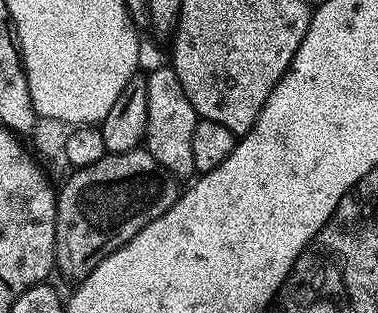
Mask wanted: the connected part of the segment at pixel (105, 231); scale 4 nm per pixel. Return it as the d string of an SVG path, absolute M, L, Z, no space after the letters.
M146 149L127 151L117 155L106 153L98 161L94 161L94 165L73 170L71 174L72 176L65 181L64 188L59 188L56 197L56 267L59 270L64 270L68 275L73 275L73 280L76 281L83 279L89 271L93 271L100 264L101 259L104 259L110 253L114 253L122 245L126 245L126 241L130 241L143 227L150 225L150 221L162 217L162 213L166 213L166 209L170 209L170 205L174 205L177 199L179 199L182 190L181 184L176 184L179 183L177 176L171 175L166 168L157 165L152 154Z

